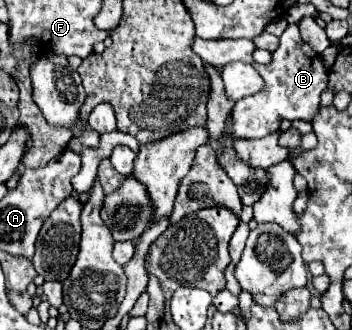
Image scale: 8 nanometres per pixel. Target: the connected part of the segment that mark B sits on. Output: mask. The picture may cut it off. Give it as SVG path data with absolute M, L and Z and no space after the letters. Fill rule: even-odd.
M288 25L280 37L280 47L272 53L270 65L256 65L256 71L266 81L266 87L252 95L236 101L232 109L232 133L236 139L256 139L270 135L280 129L280 121L304 119L312 121L320 107L320 93L328 85L328 69L322 63L322 57L300 39L298 25Z

